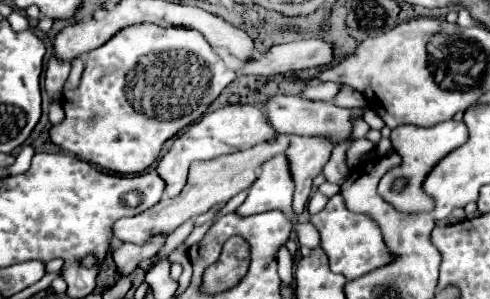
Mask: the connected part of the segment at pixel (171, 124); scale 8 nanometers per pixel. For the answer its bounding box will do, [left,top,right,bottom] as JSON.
[50,25,236,175]

